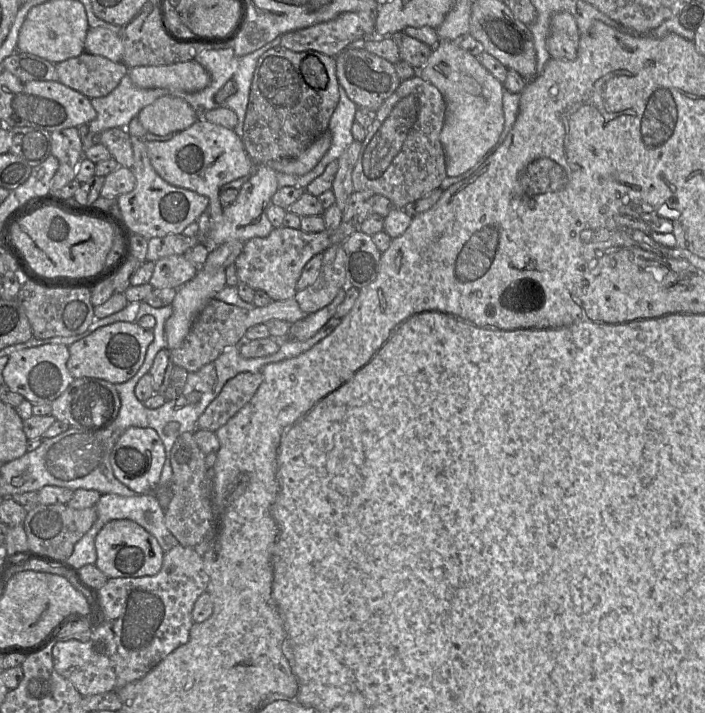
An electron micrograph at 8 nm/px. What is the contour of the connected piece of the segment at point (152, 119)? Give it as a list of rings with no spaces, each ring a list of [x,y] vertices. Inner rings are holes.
[[[175,96],[157,98],[142,108],[137,118],[147,132],[158,136],[185,130],[198,120],[189,103]]]

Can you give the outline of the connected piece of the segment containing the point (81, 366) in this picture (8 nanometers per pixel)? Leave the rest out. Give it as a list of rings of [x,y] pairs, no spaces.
[[[115,322],[100,327],[68,346],[67,369],[74,379],[98,378],[112,384],[124,383],[141,367],[153,339],[153,330],[144,329],[136,322]]]

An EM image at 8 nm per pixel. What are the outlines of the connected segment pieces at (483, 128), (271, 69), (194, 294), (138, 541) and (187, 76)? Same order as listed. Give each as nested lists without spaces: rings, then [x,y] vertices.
[[[439,40],[417,75],[433,84],[444,97],[446,111],[440,141],[446,156],[446,173],[449,177],[462,175],[496,145],[503,131],[503,84],[477,57],[446,40]]]
[[[280,45],[266,51],[254,71],[243,124],[242,141],[254,165],[294,159],[324,134],[339,102],[339,86],[334,57],[313,50],[295,52]]]
[[[225,268],[197,270],[196,276],[176,290],[172,314],[164,325],[168,350],[179,348],[200,312],[226,285]]]
[[[128,519],[106,523],[95,538],[96,567],[109,578],[138,578],[156,575],[162,567],[164,551],[156,538]]]
[[[198,62],[176,63],[162,66],[129,68],[132,82],[146,89],[173,88],[193,93],[205,89],[211,82],[208,71]]]

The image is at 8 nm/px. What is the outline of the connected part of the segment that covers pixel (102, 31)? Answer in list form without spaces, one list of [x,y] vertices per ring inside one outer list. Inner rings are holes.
[[[90,27],[84,44],[85,52],[103,56],[113,62],[123,62],[124,46],[116,33],[103,27]]]

